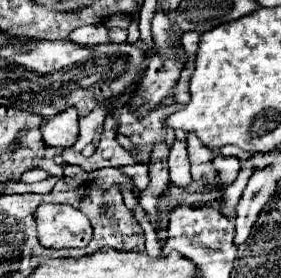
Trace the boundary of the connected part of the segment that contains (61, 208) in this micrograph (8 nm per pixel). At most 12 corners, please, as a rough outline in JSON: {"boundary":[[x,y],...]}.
{"boundary":[[39,205],[43,247],[85,247],[89,219],[67,205]]}

